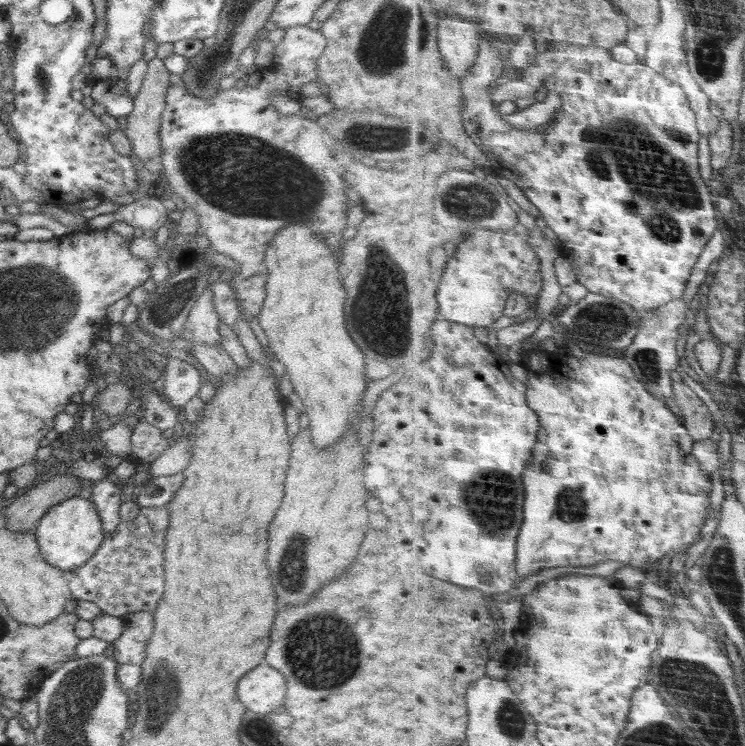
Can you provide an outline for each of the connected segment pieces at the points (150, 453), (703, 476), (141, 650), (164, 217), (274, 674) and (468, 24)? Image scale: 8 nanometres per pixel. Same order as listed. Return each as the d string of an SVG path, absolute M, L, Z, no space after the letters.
M140 421L132 429L131 446L134 461L151 463L169 448L169 440L159 428Z
M545 350L526 351L526 360L521 363L529 372L528 403L534 411L538 411L543 423L540 429L538 444L535 447L535 457L528 463L523 472L523 481L527 485L527 502L525 506L525 522L519 538L518 570L520 579L531 574L536 574L546 568L556 568L558 566L596 566L606 560L619 560L626 566L634 568L650 568L656 566L664 557L685 554L701 538L702 527L708 519L708 508L710 508L710 498L714 490L712 476L703 469L699 458L694 455L697 442L690 435L685 422L670 410L660 398L656 398L643 380L636 375L631 362L625 357L616 358L614 356L596 353L586 353L582 360L578 356L564 358L564 353L560 350L549 352Z
M138 611L124 613L122 634L112 642L112 659L120 664L140 665L146 658L146 643L154 628L153 613Z
M145 192L138 200L126 205L119 205L116 212L101 214L89 218L86 223L90 229L106 229L113 222L126 222L138 233L153 235L170 217L168 210L156 196Z
M256 666L238 682L240 702L256 714L270 714L272 710L285 706L286 693L284 675L270 666Z
M456 12L443 15L439 26L440 48L453 75L462 80L472 70L479 59L483 38L482 22L468 20Z

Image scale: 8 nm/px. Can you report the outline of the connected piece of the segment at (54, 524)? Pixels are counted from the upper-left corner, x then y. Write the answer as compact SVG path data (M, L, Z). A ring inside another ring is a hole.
M76 494L55 505L38 522L39 526L34 531L35 539L39 544L40 554L49 565L61 571L71 571L86 563L98 550L105 532L94 503L90 499Z

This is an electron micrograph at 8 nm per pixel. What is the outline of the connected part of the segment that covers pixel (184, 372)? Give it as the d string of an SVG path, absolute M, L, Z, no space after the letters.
M167 356L167 366L163 378L166 380L162 397L172 407L182 411L192 398L198 395L202 384L202 376L187 361Z

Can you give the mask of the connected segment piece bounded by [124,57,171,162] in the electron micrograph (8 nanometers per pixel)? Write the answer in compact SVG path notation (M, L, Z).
M155 57L147 62L147 73L144 77L141 88L133 98L133 111L127 115L128 125L124 131L126 136L132 141L133 154L142 161L159 160L161 156L161 142L159 130L161 125L161 114L165 109L165 96L168 87L171 85L170 73L166 70L163 60Z

